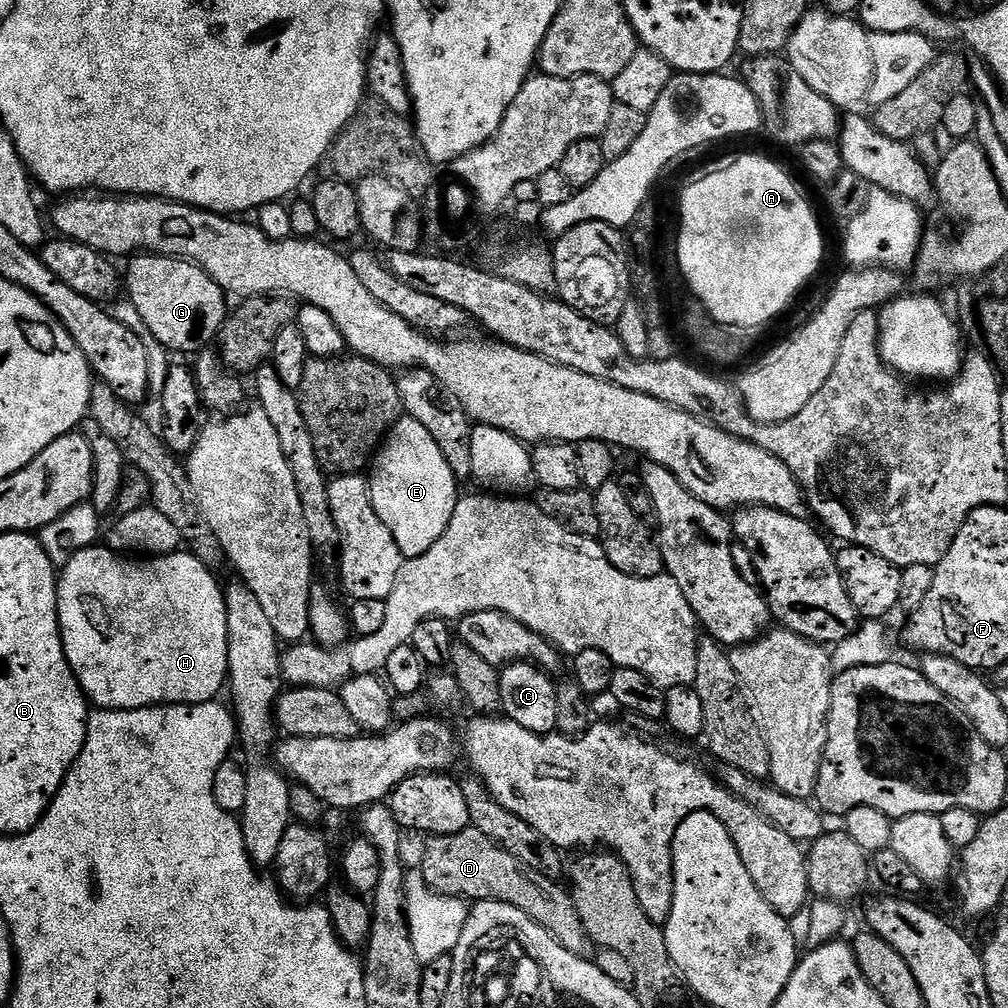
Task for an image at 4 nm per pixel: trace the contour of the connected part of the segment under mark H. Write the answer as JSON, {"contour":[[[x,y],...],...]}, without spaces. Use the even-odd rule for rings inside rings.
{"contour":[[[93,546],[74,554],[74,558],[70,558],[70,562],[63,565],[56,581],[56,605],[62,646],[70,670],[80,683],[80,689],[97,709],[117,708],[129,712],[135,708],[155,708],[158,704],[204,704],[207,700],[216,700],[219,692],[225,691],[228,679],[226,602],[222,584],[212,576],[215,576],[213,569],[208,568],[197,556],[187,550],[177,550],[168,556],[125,558],[107,546]]]}

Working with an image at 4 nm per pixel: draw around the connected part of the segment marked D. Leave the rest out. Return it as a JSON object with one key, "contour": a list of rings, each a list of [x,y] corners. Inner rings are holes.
{"contour":[[[470,826],[458,834],[431,837],[427,843],[428,849],[424,852],[424,861],[421,862],[418,872],[432,891],[443,896],[456,896],[465,902],[506,902],[522,910],[538,927],[545,928],[556,945],[570,950],[570,954],[578,954],[578,958],[587,960],[596,959],[596,944],[586,934],[582,918],[578,918],[571,891],[563,892],[556,888],[560,886],[542,882],[541,877],[520,864],[514,854],[506,854],[502,846],[490,842],[486,834],[474,827]]]}

